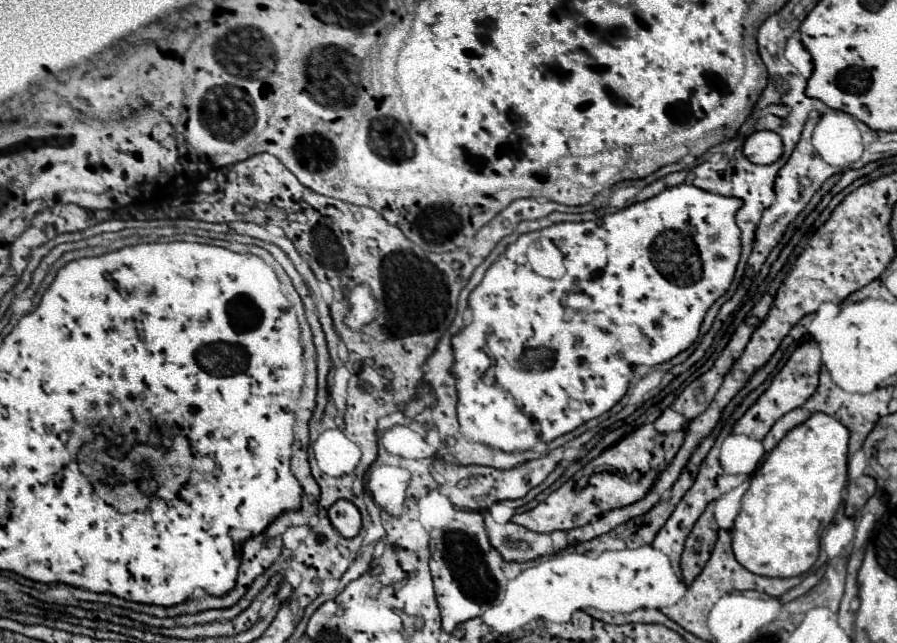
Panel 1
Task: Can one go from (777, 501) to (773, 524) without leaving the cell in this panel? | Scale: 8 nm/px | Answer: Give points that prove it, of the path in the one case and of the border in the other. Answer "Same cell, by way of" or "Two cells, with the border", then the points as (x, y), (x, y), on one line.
Same cell, by way of (778, 515)

